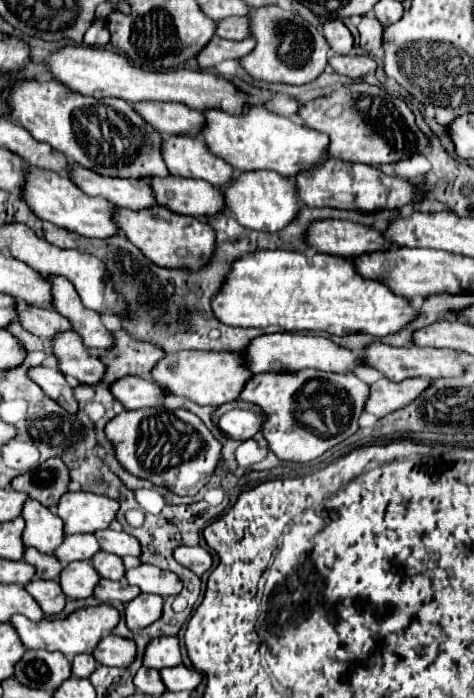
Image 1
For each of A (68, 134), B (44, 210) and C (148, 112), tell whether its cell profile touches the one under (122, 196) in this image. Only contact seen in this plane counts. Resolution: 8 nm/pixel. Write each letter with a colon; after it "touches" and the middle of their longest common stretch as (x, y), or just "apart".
A: touches (109, 176)
B: touches (89, 194)
C: apart

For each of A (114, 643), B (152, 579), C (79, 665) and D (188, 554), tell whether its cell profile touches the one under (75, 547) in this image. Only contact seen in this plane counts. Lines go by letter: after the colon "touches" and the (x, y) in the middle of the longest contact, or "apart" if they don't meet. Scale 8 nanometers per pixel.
A: apart
B: apart
C: apart
D: apart

